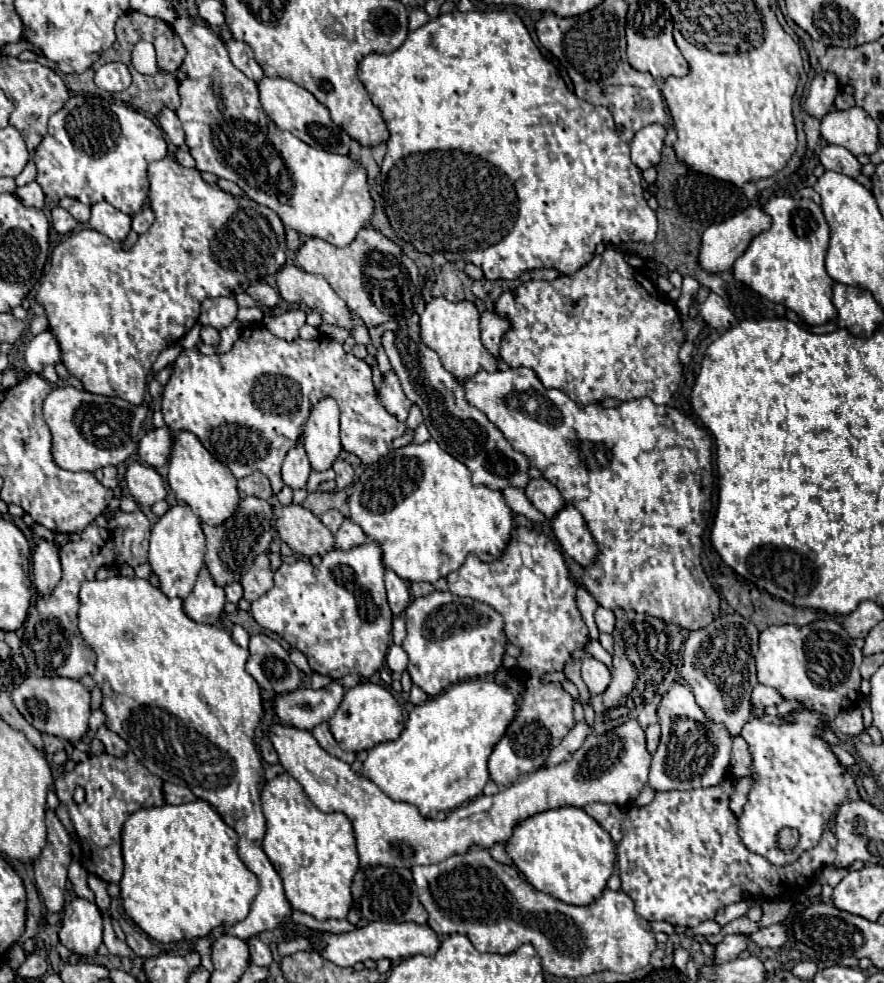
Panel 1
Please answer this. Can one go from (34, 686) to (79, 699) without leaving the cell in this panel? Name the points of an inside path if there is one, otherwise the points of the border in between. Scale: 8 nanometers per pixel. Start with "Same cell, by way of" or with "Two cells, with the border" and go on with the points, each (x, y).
Same cell, by way of (67, 701)

